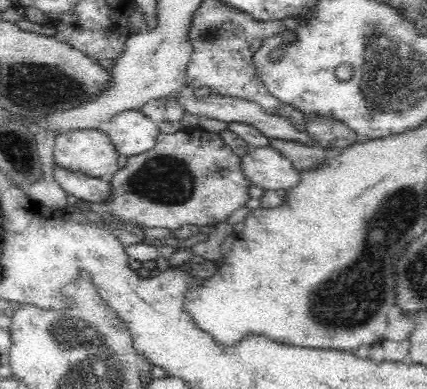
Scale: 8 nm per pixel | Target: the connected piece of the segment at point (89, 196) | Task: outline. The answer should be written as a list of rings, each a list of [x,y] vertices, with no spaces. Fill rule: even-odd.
[[[58,167],[54,168],[54,174],[60,187],[78,200],[104,203],[113,197],[113,187],[107,178],[89,177],[80,172],[60,170]]]

